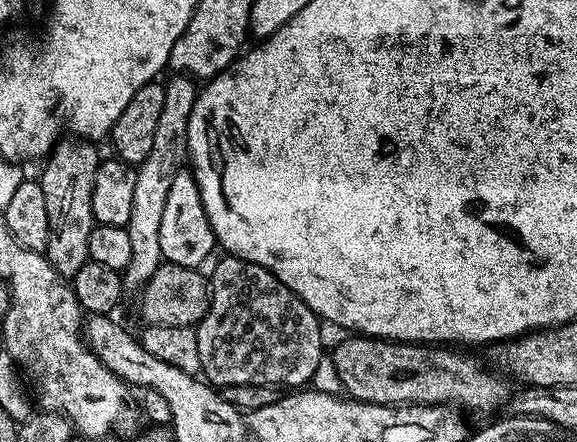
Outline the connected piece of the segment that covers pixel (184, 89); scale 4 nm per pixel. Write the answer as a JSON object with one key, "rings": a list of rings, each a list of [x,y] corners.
{"rings":[[[176,73],[172,80],[164,83],[166,101],[162,104],[162,117],[158,117],[158,126],[154,132],[154,149],[150,149],[146,161],[136,167],[134,183],[134,202],[128,232],[130,233],[130,265],[122,272],[125,288],[139,289],[160,268],[164,254],[160,244],[162,221],[166,213],[166,197],[170,197],[170,185],[174,185],[174,177],[185,170],[188,158],[188,130],[190,129],[190,113],[194,113],[194,101],[198,94],[197,80]]]}

